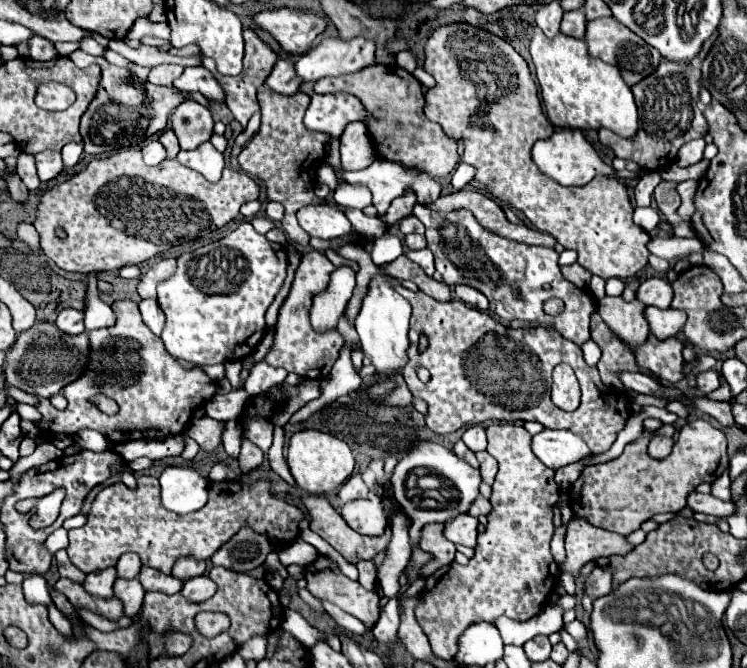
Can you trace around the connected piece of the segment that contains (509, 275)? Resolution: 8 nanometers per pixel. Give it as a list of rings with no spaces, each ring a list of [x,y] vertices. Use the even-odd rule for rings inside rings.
[[[416,203],[412,213],[426,225],[428,249],[434,253],[436,271],[442,275],[446,285],[452,287],[462,283],[480,289],[480,293],[488,297],[492,313],[504,321],[522,319],[530,323],[546,323],[546,327],[556,329],[562,337],[568,337],[576,345],[584,345],[590,339],[590,315],[596,311],[596,297],[562,277],[558,253],[554,249],[524,245],[492,235],[468,209],[444,213]],[[552,297],[562,299],[566,307],[558,317],[550,319],[542,311],[542,305]]]

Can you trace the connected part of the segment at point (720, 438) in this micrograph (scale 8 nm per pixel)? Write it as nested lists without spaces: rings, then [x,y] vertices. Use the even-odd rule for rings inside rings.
[[[688,421],[666,459],[648,457],[646,451],[634,451],[634,445],[648,445],[646,437],[628,443],[618,459],[587,466],[578,481],[570,487],[570,505],[578,517],[586,517],[592,525],[628,535],[640,527],[650,515],[676,513],[686,507],[686,495],[700,483],[716,481],[728,467],[726,437],[708,421]]]

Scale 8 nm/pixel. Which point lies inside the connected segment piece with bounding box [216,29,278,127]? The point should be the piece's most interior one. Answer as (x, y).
(241, 90)

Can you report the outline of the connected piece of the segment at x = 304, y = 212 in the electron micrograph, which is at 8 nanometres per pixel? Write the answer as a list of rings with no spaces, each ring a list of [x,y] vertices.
[[[308,205],[296,213],[300,227],[310,235],[310,237],[320,237],[320,239],[336,239],[344,237],[352,231],[348,217],[332,207],[332,205]]]

